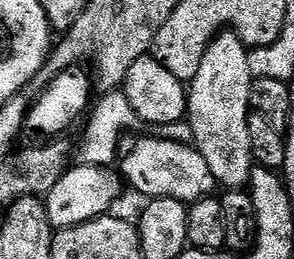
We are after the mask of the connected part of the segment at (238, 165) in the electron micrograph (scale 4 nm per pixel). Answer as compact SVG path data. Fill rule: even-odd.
M223 31L214 38L204 55L204 63L200 63L200 71L196 71L193 81L188 85L188 100L186 111L194 136L194 148L204 155L208 163L208 171L212 171L215 182L230 191L242 191L250 184L250 172L256 167L252 155L252 138L248 136L248 119L252 112L250 107L250 92L256 78L248 67L250 49L233 31Z

